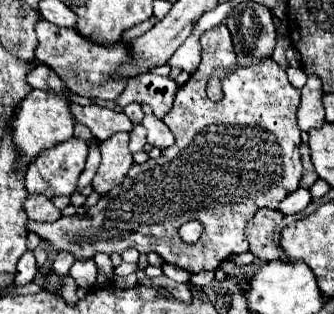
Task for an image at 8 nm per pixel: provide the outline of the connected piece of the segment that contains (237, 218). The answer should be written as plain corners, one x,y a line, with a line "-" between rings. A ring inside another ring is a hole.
220,23
220,25
216,25
216,27
208,29
208,31
204,31
202,37
200,37
200,43
202,43
202,63
200,63
200,67
196,69
196,73
192,73
190,81
178,89
176,99
174,99
174,107
172,107
170,113
164,117
164,123
168,125
168,129
170,129
172,135
176,137
176,143
174,143
172,147
164,149
158,159
148,159
148,161
142,163
142,165
132,165
130,171
128,171
128,175
126,175
126,179
124,179
116,189
112,189
110,193
106,193
106,195
100,199
98,205
90,207
90,215
92,215
92,217
60,217
60,219
54,221
54,223
28,221
28,225
26,225
28,231
32,231
32,233
36,233
40,239
48,241
56,251
72,253
76,259
92,259
96,253
106,253
106,255
122,253
124,249
134,247
134,249
138,249
140,253
152,253
152,251
154,251
154,253
158,253
166,263
172,263
172,265
176,265
176,267
180,267
180,269
184,269
184,271
188,271
188,273
200,273
200,271
204,271
204,269
214,271
214,269
216,269
224,259
228,259
232,253
246,253
246,251
248,251
248,241
246,241
246,235
244,235
246,223
248,223
248,221
254,217
254,213
256,213
258,209
262,209
262,207
276,209
278,203
280,203
284,197
288,197
292,191
296,191
298,181
300,181
300,175
302,175
302,163
300,163
300,153
298,153
300,129
298,129
298,125
296,125
296,111
298,111
298,107
300,107
300,89
296,89
296,87
290,85
290,81
288,81
288,77
286,77
286,71
284,71
272,57
264,57
264,59
262,59
260,63
256,63
256,65
236,67
236,53
234,53
232,37
230,37
228,27
226,27
224,23
-
216,67
226,67
226,69
230,69
228,77
222,79
224,99
218,101
218,103
210,101
210,99
206,97
206,89
204,89
204,87
206,87
206,81
208,81
208,77
210,77
210,73
212,73
-
192,219
196,219
196,221
200,221
200,223
204,225
204,233
202,233
202,237
200,237
194,245
188,245
188,243
184,243
184,241
180,239
178,229
180,229
182,223
192,221

